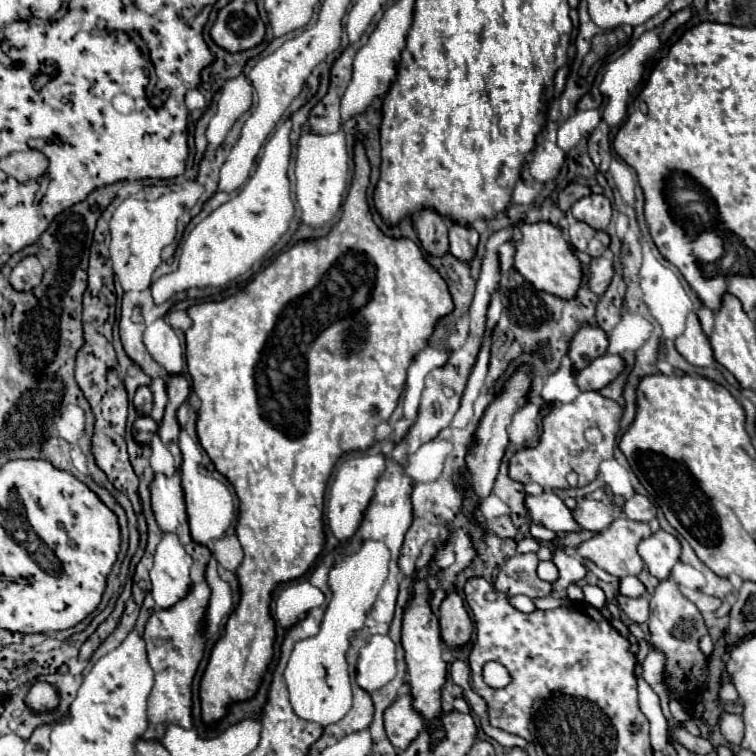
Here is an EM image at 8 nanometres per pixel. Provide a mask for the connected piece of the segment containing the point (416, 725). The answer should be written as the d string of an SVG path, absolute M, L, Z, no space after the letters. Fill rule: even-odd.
M410 694L400 696L386 712L384 712L386 734L392 746L398 752L404 752L410 742L424 730L422 716L412 708Z

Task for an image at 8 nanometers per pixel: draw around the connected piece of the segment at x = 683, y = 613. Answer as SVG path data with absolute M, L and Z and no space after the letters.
M672 578L660 580L650 596L650 644L666 654L666 684L672 696L684 700L688 694L700 690L706 684L706 656L700 652L698 642L708 628L700 610L680 594L678 584Z

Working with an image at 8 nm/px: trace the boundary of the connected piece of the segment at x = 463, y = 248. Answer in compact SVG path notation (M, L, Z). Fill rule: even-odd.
M452 222L450 228L450 252L460 260L470 260L478 246L478 232L472 224L456 224Z

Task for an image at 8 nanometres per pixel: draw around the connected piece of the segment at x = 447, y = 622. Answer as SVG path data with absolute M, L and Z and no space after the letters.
M456 590L448 592L440 604L440 630L448 646L462 646L472 636L472 620Z

